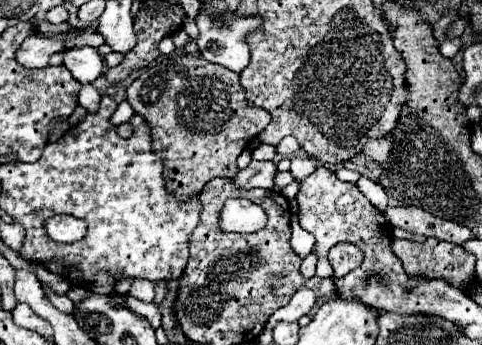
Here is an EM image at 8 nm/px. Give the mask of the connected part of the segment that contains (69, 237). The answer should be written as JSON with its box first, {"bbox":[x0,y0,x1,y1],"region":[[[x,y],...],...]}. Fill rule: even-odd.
{"bbox":[46,215,86,243],"region":[[[56,215],[46,221],[46,231],[56,243],[74,243],[86,235],[86,223],[74,215]]]}

